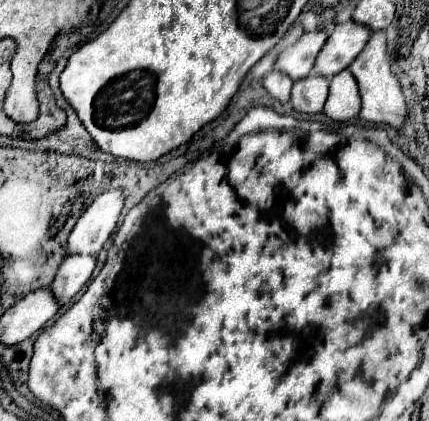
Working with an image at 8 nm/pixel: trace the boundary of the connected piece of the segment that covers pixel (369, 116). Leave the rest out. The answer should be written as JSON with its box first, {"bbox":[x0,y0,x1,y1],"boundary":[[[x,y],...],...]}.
{"bbox":[348,31,406,129],"boundary":[[[384,31],[372,33],[366,47],[360,51],[360,55],[352,61],[348,69],[356,77],[358,87],[360,87],[360,97],[362,97],[360,119],[374,121],[374,123],[386,123],[390,127],[400,129],[406,119],[406,101],[400,89],[400,83],[390,69],[390,59],[386,55],[386,33]]]}

